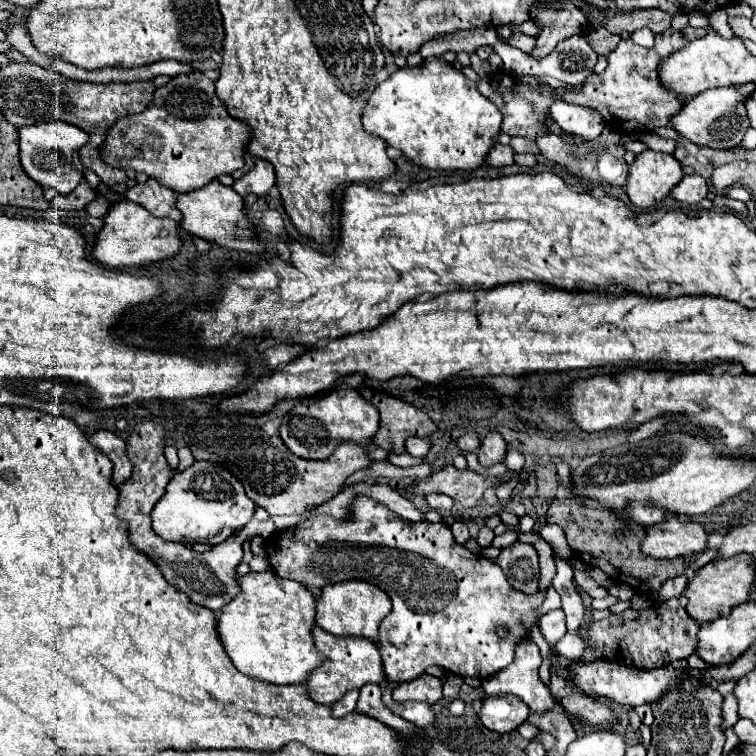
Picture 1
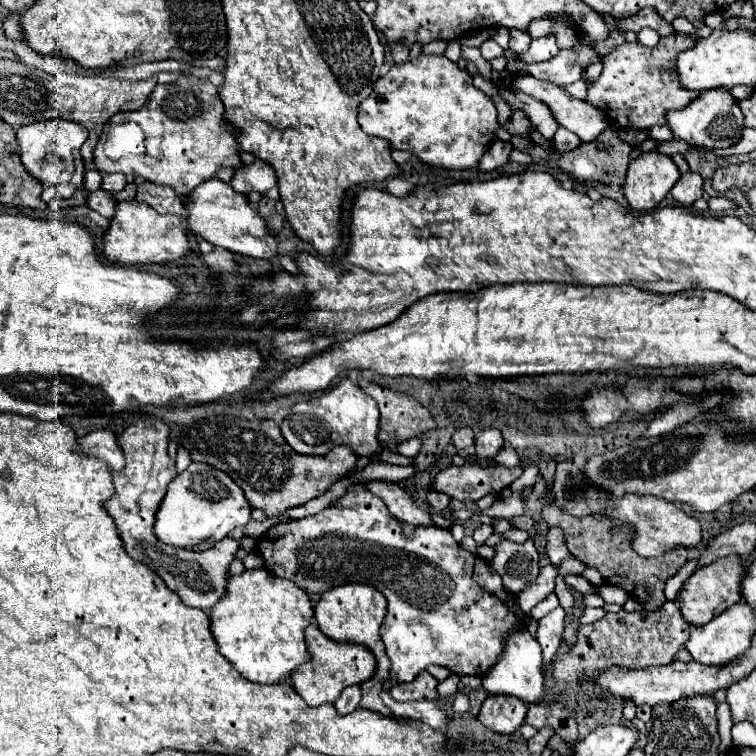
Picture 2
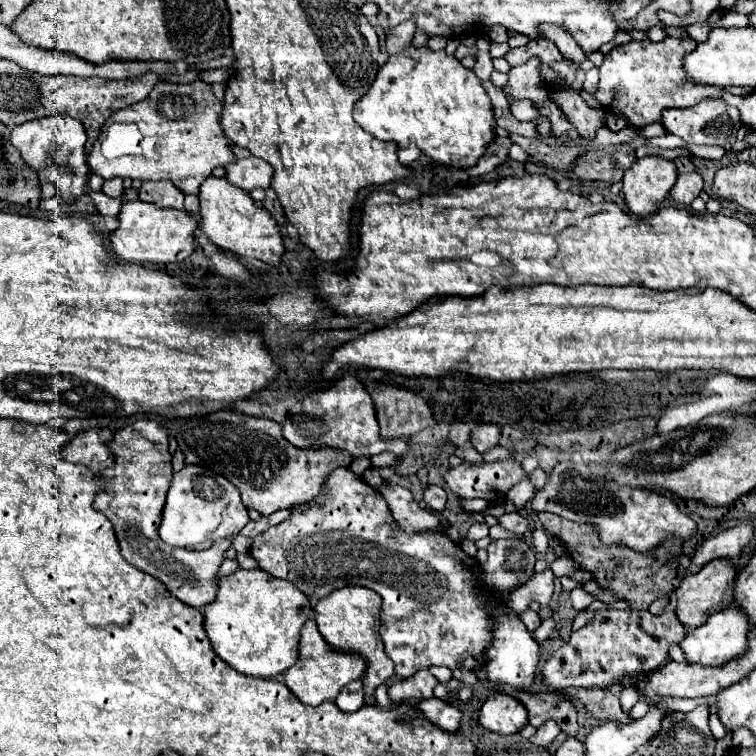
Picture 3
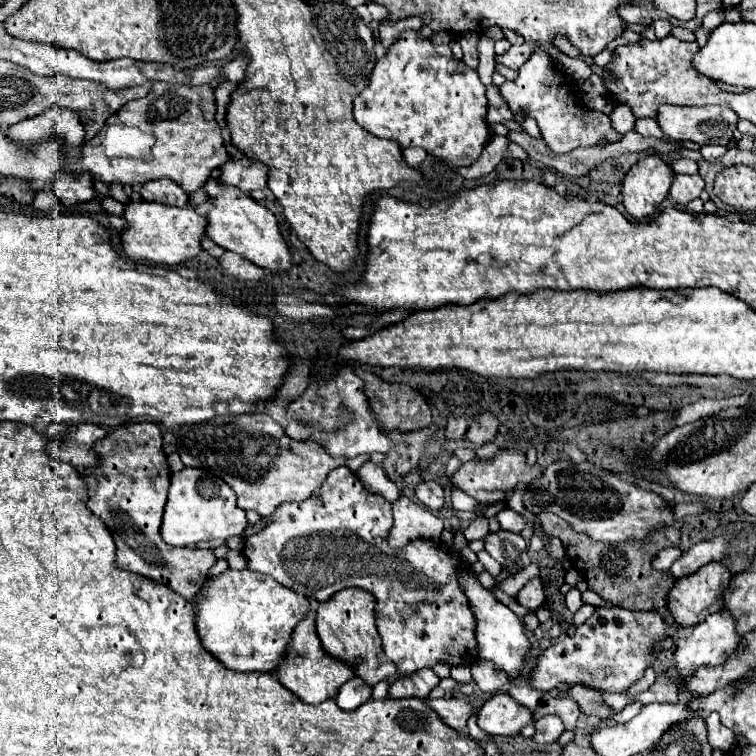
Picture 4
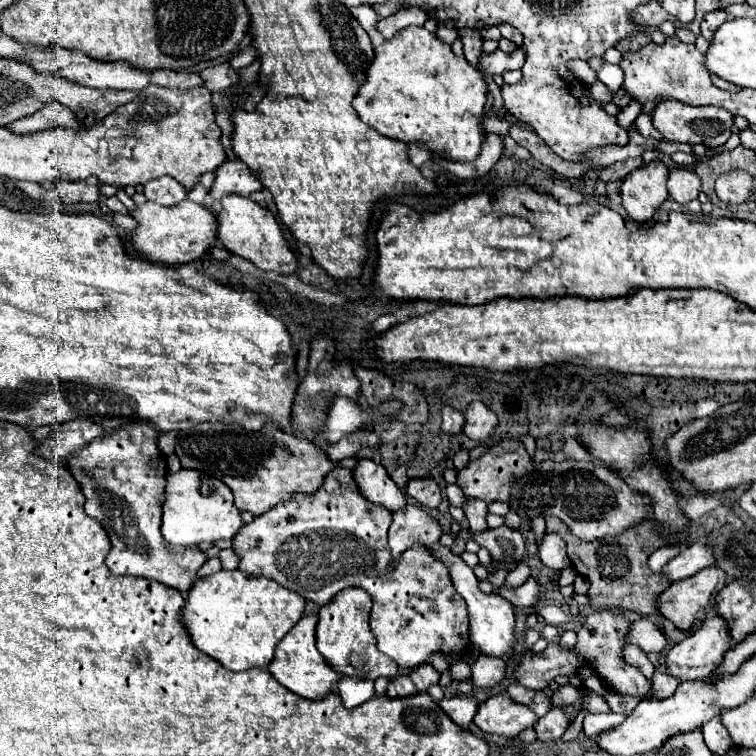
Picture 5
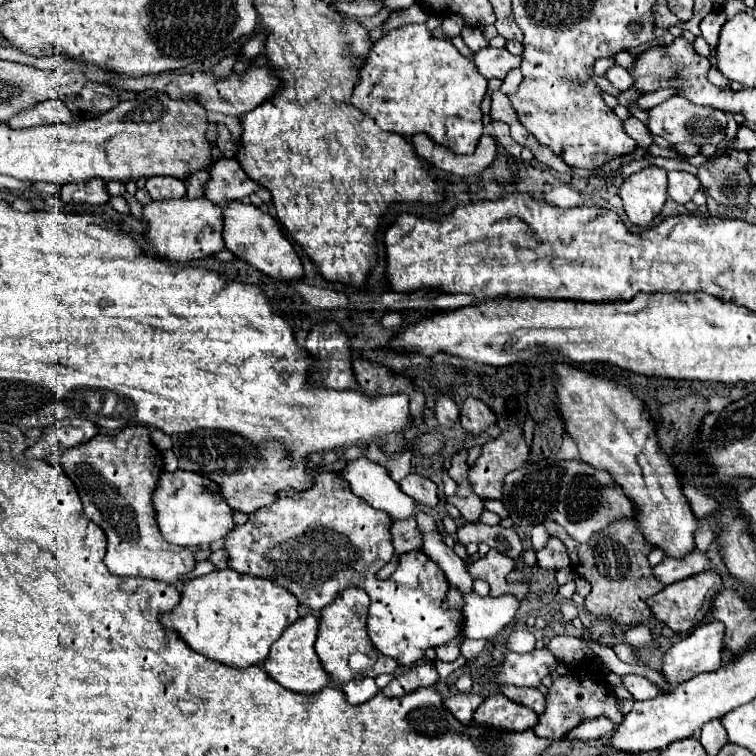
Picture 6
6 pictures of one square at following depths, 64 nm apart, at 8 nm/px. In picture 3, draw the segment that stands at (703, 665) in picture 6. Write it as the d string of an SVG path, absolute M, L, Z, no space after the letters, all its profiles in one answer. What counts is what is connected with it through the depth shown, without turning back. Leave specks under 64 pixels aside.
M730 606L722 612L712 614L704 626L694 628L684 638L680 648L684 650L688 662L696 662L696 664L704 664L704 666L722 666L722 664L730 662L732 658L738 658L746 650L748 632L750 632L750 620L748 620L746 612L742 608Z

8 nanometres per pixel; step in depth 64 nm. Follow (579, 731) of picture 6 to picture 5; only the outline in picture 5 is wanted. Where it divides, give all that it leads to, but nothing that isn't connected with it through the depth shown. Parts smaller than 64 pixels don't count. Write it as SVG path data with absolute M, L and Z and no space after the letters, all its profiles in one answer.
M614 712L586 714L586 718L584 718L584 734L586 736L598 736L604 730L610 730L610 728L622 724L626 718L628 718L628 714L614 714Z

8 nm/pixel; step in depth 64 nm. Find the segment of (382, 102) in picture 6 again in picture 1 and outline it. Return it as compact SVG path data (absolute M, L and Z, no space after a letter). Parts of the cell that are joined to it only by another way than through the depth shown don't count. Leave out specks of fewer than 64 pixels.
M428 58L424 60L422 66L416 66L416 68L400 68L396 70L386 82L382 82L374 94L370 96L366 108L364 108L364 114L362 114L362 122L364 122L364 128L366 132L374 134L374 136L380 136L382 140L386 140L390 146L398 148L412 164L420 166L420 168L428 168L428 170L476 170L484 164L488 152L492 150L492 146L498 142L498 134L500 134L500 124L502 124L502 112L486 98L482 96L478 90L476 90L476 84L472 80L468 80L460 70L454 70L452 64L444 62L442 58Z

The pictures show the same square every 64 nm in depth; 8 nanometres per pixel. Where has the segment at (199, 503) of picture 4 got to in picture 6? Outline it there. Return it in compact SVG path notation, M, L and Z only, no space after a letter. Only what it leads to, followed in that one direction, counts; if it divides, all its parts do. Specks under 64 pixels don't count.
M164 472L154 492L154 508L160 534L166 542L178 546L202 546L222 540L234 530L234 510L220 496L220 486L196 472Z

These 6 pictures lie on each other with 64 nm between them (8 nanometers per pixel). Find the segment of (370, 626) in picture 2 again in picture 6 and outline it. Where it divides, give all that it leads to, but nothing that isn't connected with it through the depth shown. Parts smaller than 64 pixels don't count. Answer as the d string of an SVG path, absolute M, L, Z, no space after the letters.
M348 588L342 590L332 604L320 610L316 652L320 656L322 666L336 682L336 686L350 682L352 678L376 678L380 674L394 674L394 670L398 668L394 658L388 658L374 648L366 632L368 608L370 608L368 594L362 588Z

